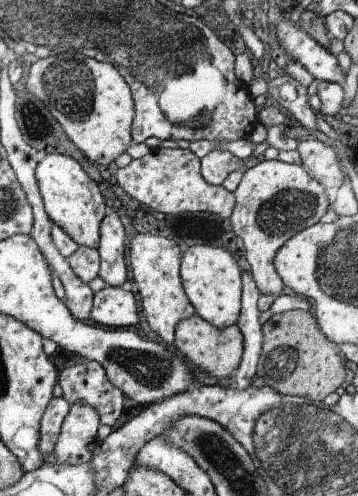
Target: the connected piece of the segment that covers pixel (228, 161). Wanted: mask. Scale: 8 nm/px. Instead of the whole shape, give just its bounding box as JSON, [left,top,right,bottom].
[201,149,241,186]

